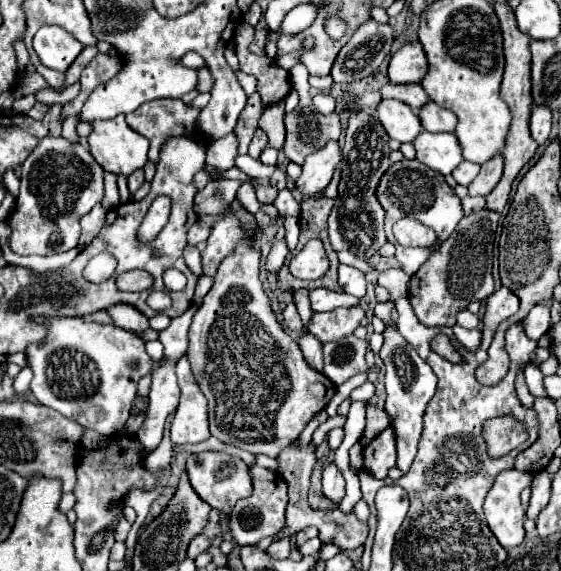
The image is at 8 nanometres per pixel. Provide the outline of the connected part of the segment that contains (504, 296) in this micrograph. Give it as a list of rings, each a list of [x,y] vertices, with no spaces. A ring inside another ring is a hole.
[[[501,286],[499,290],[495,290],[489,298],[487,298],[487,310],[485,310],[485,318],[483,318],[483,330],[481,330],[481,346],[479,348],[487,348],[493,340],[495,328],[499,326],[501,320],[513,316],[519,308],[519,300],[517,296]]]

